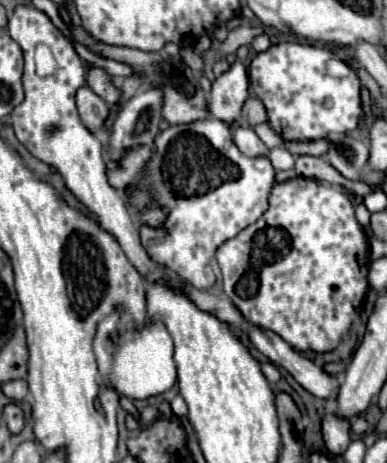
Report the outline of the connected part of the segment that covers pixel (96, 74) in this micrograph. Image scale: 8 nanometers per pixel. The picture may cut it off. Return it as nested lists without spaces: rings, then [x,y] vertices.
[[[87,64],[85,80],[87,80],[87,86],[97,96],[101,96],[107,102],[107,106],[109,106],[109,116],[107,116],[107,120],[103,124],[103,128],[109,132],[113,122],[115,122],[115,118],[117,118],[117,114],[119,114],[119,110],[121,110],[121,96],[123,96],[123,92],[113,82],[113,78],[111,78],[111,74],[107,70],[103,70],[99,66],[93,66],[93,64]]]

